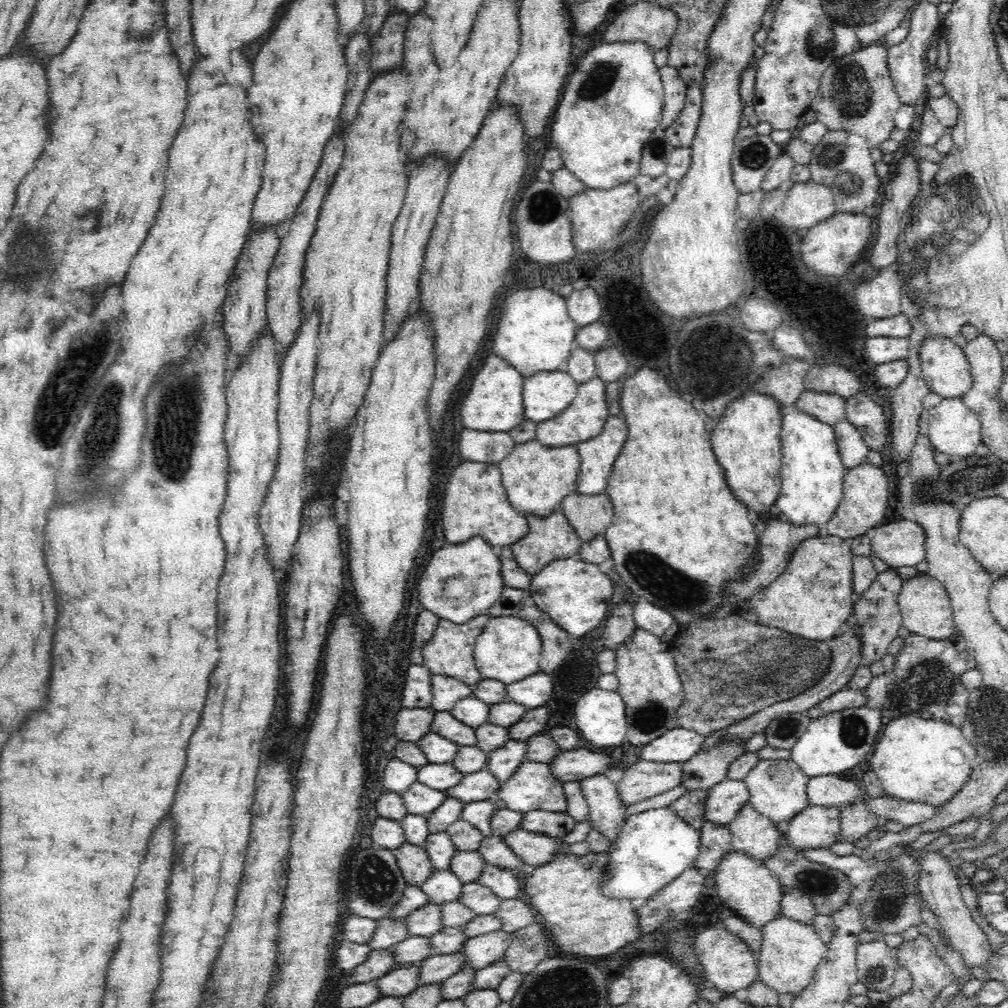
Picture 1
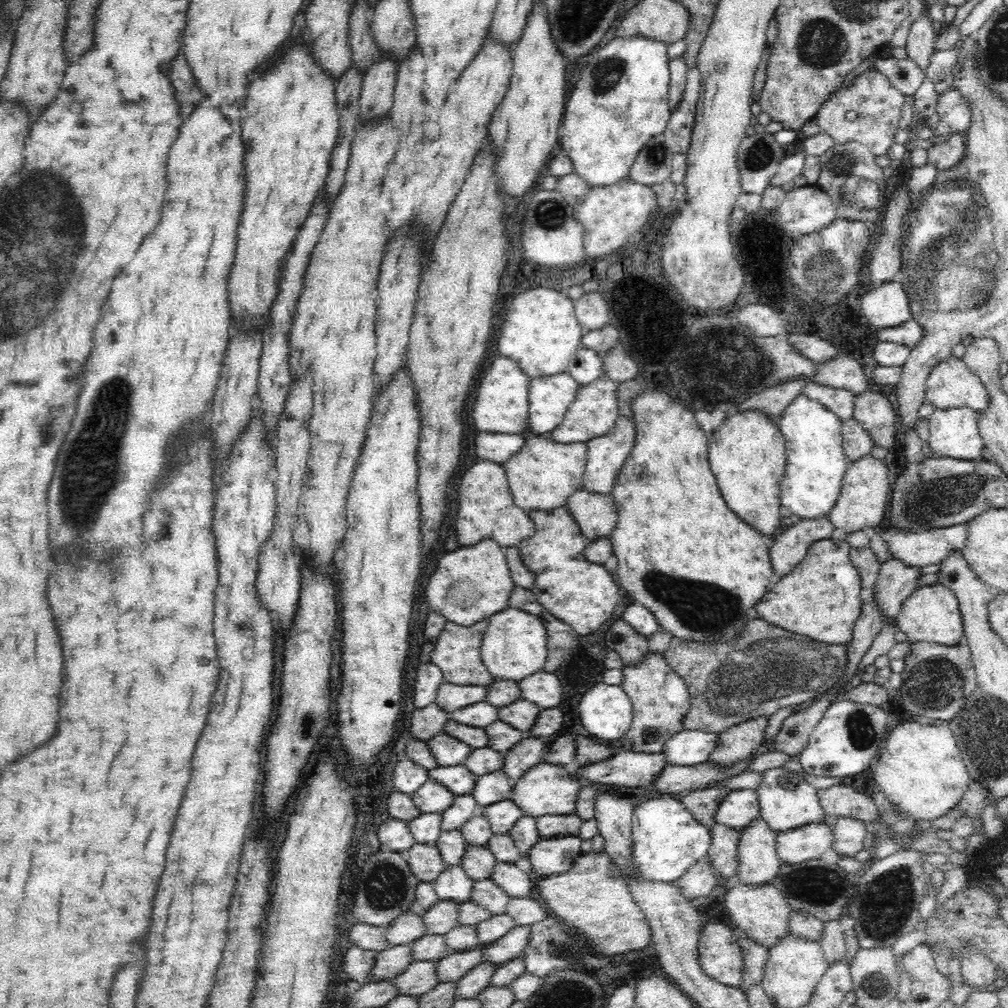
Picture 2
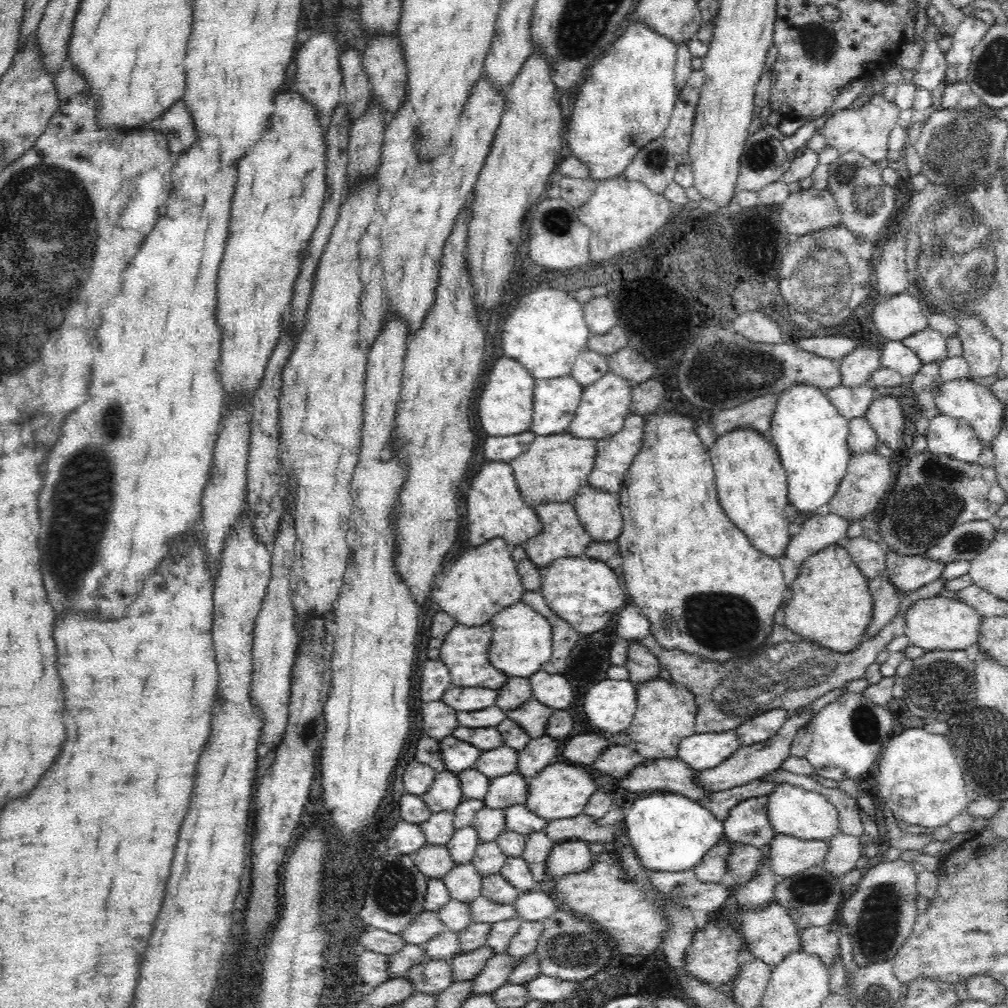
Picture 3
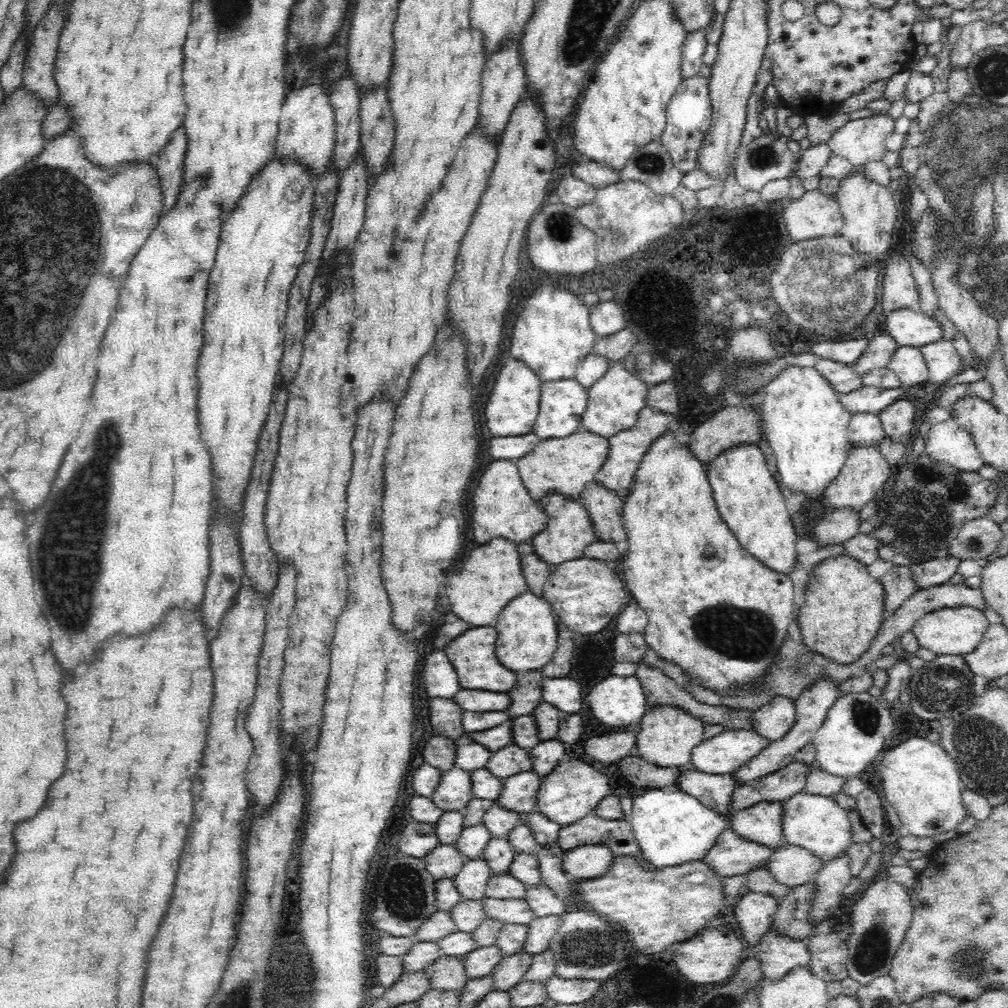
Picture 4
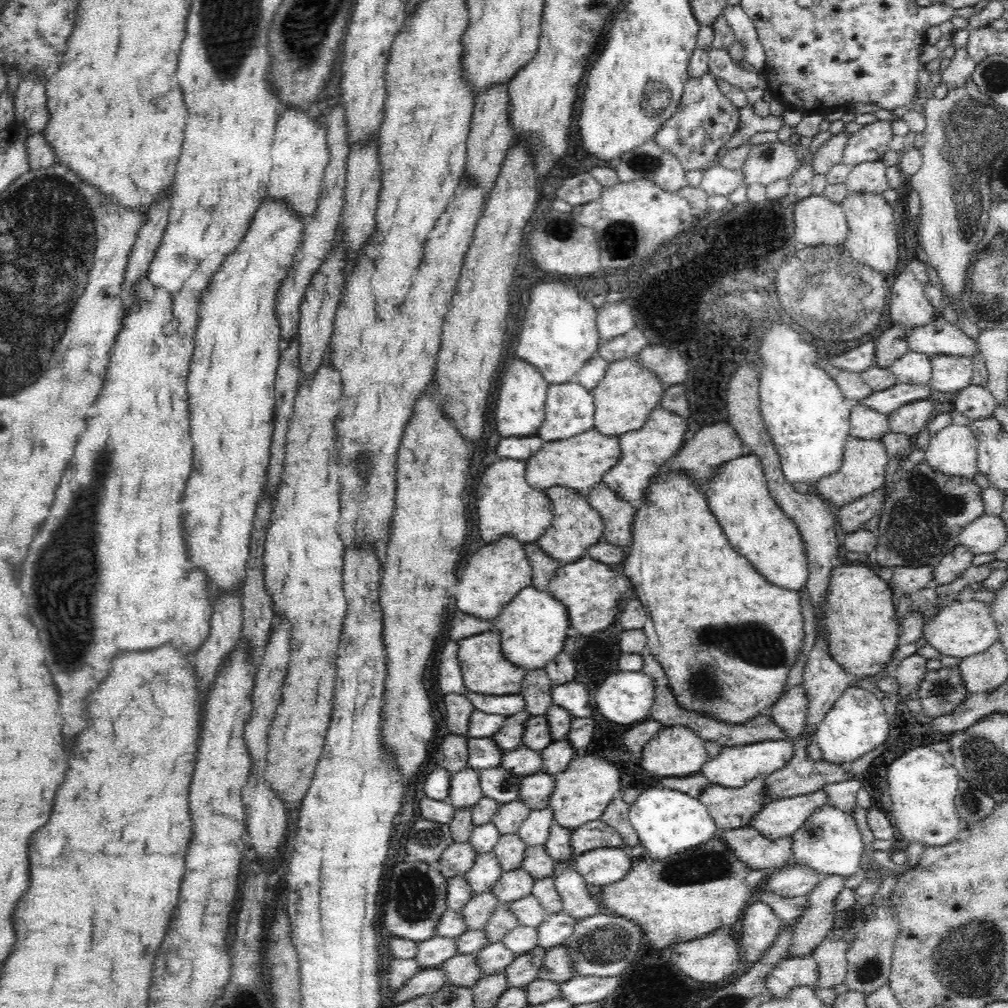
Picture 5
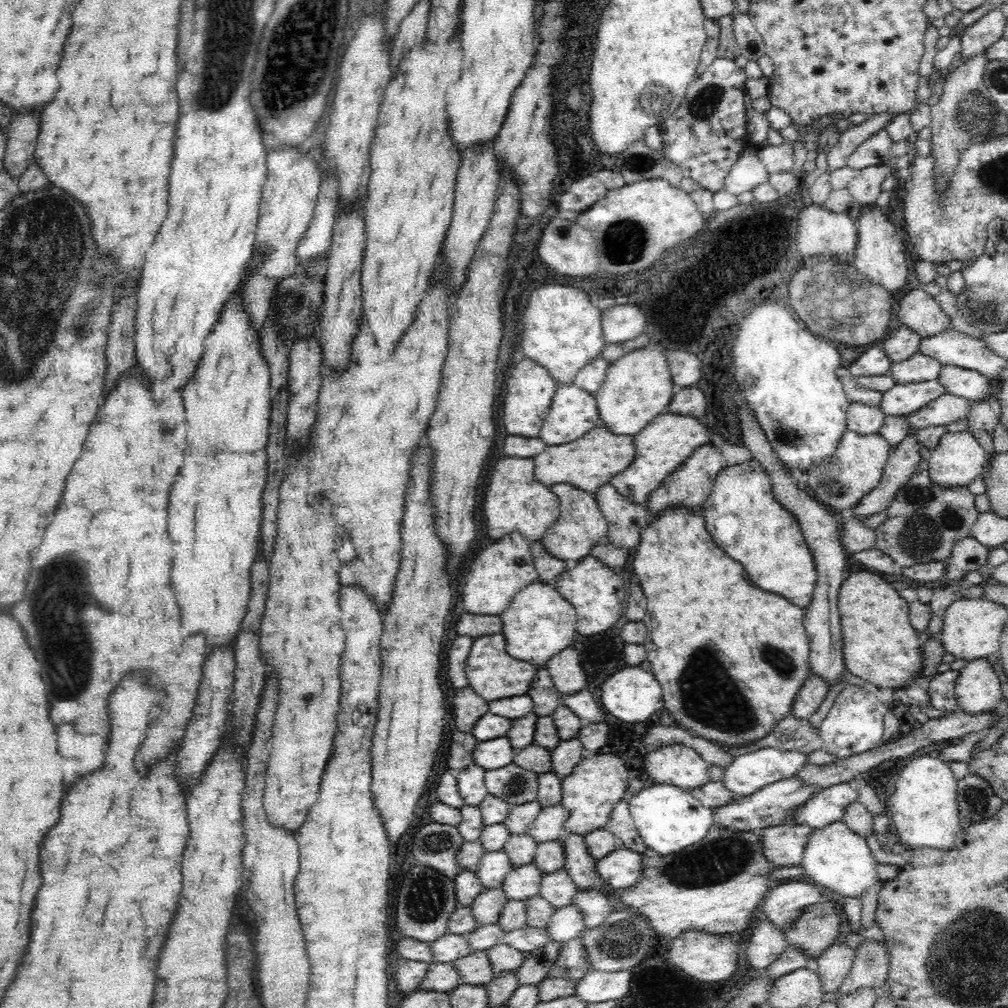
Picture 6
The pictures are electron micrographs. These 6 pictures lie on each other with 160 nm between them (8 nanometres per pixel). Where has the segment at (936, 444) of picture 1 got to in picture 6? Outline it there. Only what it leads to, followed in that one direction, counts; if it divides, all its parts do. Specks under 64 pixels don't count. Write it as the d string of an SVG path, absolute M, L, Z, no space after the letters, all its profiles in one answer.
M946 431L941 436L940 442L930 451L927 471L929 478L944 488L968 486L972 480L983 474L984 466L987 463L984 448L968 431Z

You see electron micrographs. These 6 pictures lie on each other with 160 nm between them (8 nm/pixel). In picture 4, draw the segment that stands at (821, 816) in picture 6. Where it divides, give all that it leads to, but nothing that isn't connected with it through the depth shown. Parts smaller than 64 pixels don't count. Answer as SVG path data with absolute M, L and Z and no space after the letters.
M762 801L736 811L728 819L729 828L738 837L776 849L784 843L784 807L782 802Z

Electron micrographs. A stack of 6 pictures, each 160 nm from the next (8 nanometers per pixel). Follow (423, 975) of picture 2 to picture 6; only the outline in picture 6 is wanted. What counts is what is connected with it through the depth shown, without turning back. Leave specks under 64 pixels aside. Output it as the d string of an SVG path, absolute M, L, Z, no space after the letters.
M474 951L455 960L452 965L460 973L464 984L487 985L497 974L489 961L488 951Z

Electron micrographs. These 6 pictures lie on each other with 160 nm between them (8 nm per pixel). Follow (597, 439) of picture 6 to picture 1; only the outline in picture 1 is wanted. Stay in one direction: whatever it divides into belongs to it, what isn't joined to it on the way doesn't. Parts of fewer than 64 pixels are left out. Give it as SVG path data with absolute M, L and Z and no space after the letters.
M533 439L515 446L498 464L510 504L524 515L550 516L566 496L577 492L580 457L576 445L550 447Z

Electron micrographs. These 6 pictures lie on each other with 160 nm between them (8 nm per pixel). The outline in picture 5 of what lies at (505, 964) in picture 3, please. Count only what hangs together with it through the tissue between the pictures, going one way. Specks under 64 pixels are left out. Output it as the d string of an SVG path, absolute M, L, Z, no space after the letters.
M538 946L532 948L530 952L516 956L503 970L509 986L516 988L525 987L536 979L546 952L548 952L548 950L544 950Z

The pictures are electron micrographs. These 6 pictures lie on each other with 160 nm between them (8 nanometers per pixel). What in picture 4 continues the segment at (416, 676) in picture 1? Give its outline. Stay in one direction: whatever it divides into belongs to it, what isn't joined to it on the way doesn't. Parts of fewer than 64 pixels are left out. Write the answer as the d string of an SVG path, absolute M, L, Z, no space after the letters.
M435 650L426 657L424 664L424 686L429 698L452 698L460 686L455 668L442 650Z

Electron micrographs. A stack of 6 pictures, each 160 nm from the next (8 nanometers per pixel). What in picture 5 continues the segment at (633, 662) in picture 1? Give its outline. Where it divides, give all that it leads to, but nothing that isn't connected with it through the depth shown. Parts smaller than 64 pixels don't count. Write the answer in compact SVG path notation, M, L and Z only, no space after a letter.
M665 725L653 736L641 751L641 766L654 777L678 778L697 775L709 759L704 749L705 742L696 731L684 725Z

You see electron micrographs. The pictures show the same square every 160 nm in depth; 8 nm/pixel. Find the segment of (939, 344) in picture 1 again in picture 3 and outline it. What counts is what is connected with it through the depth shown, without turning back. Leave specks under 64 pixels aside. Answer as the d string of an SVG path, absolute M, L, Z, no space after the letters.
M969 378L945 381L939 386L940 388L934 390L933 403L940 413L970 425L974 429L976 437L982 441L982 446L992 446L998 431L1001 431L1001 426L1004 425L1005 405L994 396L991 389L969 380Z

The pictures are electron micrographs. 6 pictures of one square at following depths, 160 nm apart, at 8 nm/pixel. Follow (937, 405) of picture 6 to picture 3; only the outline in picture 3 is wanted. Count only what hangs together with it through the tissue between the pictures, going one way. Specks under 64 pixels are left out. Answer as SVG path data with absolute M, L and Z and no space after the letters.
M880 396L874 398L868 412L864 414L871 427L876 431L879 442L893 451L902 448L904 436L904 412L898 397Z

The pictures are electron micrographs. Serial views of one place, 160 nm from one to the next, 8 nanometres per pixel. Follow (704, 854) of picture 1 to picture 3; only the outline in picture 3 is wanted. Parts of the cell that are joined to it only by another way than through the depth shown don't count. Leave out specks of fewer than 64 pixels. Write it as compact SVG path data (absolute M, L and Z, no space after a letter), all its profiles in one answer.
M732 841L732 854L727 856L727 873L736 883L736 887L748 884L759 876L761 860L765 859L762 851L754 846Z

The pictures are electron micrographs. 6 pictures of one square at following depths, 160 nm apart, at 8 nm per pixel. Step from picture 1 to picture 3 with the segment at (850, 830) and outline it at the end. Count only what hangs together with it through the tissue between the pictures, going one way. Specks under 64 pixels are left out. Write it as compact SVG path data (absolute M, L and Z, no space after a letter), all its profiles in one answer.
M840 831L829 844L830 849L822 866L831 873L831 876L842 878L855 869L856 862L862 857L862 842L856 836Z

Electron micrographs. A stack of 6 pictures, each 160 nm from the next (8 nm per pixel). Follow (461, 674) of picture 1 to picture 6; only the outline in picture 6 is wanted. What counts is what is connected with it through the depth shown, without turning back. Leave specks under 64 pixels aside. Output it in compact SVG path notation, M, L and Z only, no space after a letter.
M503 634L476 638L472 644L472 650L468 654L465 671L468 674L468 684L474 688L474 692L478 696L487 701L526 694L532 684L532 678L536 674L536 668L532 664L514 660L504 654Z

